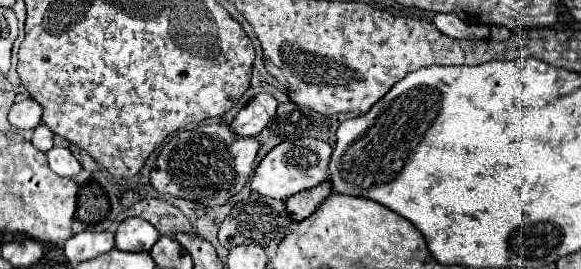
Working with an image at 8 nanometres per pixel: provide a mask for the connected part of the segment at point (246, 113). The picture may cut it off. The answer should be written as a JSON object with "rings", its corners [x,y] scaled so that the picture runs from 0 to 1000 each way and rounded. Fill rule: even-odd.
{"rings":[[[446,346],[435,361],[401,442],[394,480],[415,509],[439,509],[446,502],[460,457],[473,435],[477,413],[477,375],[466,346]]]}

